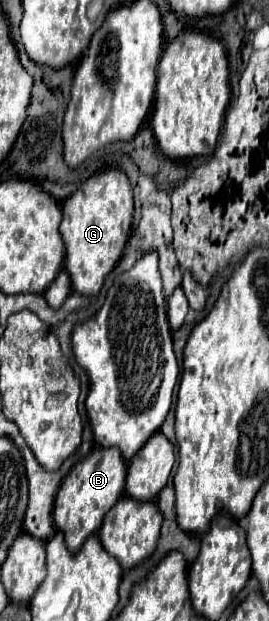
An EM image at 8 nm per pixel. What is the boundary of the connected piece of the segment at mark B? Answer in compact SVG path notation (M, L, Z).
M100 447L100 449L94 449L84 461L80 461L70 471L70 475L62 481L52 517L56 527L64 533L68 551L76 553L82 547L84 539L100 529L104 515L124 495L124 475L126 475L126 465L120 455L120 449Z

